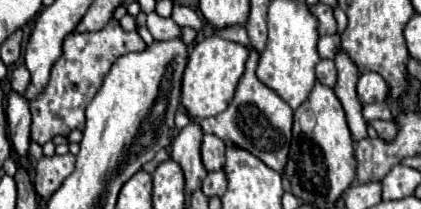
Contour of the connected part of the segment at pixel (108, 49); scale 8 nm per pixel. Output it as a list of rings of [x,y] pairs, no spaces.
[[[110,20],[102,30],[98,32],[76,32],[70,34],[64,40],[64,50],[62,56],[56,60],[52,66],[50,82],[40,94],[38,100],[30,104],[32,112],[32,132],[30,138],[38,144],[46,144],[54,136],[64,136],[72,130],[82,130],[84,128],[84,112],[88,102],[96,96],[98,88],[102,86],[104,76],[112,68],[112,62],[120,58],[120,54],[128,52],[140,52],[144,50],[146,44],[138,36],[138,32],[124,32],[118,24],[118,20]]]

